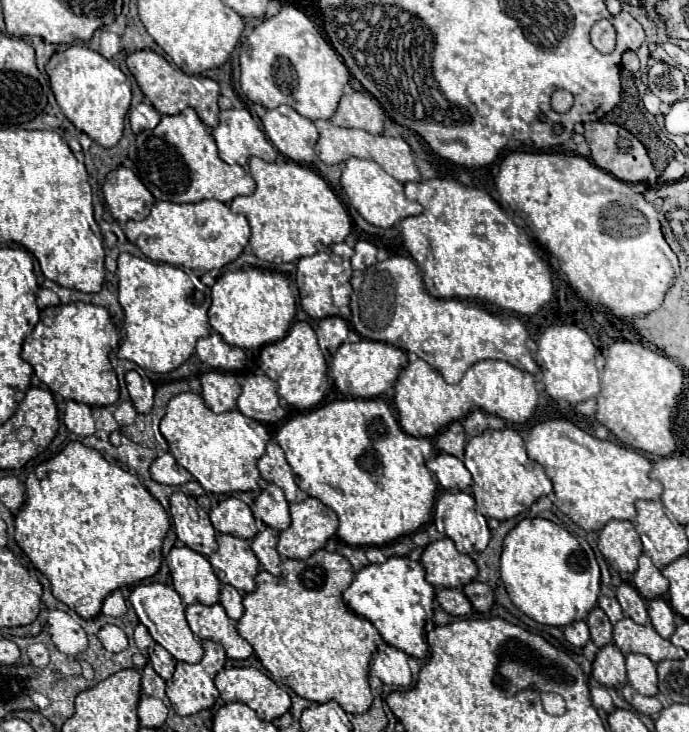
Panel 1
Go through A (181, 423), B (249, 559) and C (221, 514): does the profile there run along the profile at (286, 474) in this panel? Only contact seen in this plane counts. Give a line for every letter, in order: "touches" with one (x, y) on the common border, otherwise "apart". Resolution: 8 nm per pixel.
A: touches (261, 457)
B: apart
C: apart

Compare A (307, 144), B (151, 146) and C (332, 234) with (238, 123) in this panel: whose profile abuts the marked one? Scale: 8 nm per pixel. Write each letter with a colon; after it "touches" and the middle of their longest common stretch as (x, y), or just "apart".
A: touches (269, 139)
B: touches (220, 156)
C: touches (262, 159)

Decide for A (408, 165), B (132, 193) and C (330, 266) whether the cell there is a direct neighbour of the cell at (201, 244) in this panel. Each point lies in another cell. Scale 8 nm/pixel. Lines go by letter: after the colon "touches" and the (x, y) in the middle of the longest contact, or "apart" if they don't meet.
A: apart
B: touches (141, 219)
C: apart

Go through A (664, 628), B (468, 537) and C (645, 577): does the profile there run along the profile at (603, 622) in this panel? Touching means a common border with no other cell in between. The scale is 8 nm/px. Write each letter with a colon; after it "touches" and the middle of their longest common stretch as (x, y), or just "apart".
A: apart
B: apart
C: apart

